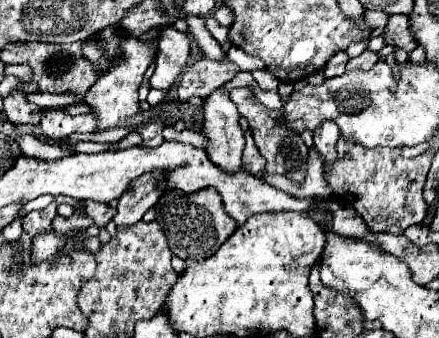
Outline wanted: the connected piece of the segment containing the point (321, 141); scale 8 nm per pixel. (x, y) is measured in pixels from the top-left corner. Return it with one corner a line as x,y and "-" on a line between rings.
325,122
317,132
315,132
315,150
319,152
323,160
323,170
327,172
329,164
337,158
335,144
339,140
339,128
333,122

